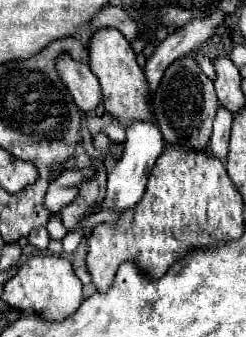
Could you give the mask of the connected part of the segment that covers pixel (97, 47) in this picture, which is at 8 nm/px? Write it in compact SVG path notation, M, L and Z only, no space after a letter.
M99 28L91 36L87 50L89 50L89 68L99 78L103 106L107 108L107 112L117 116L123 122L123 126L129 126L129 122L135 120L153 120L151 104L147 100L149 96L147 80L135 60L135 52L127 42L127 38L115 28Z

